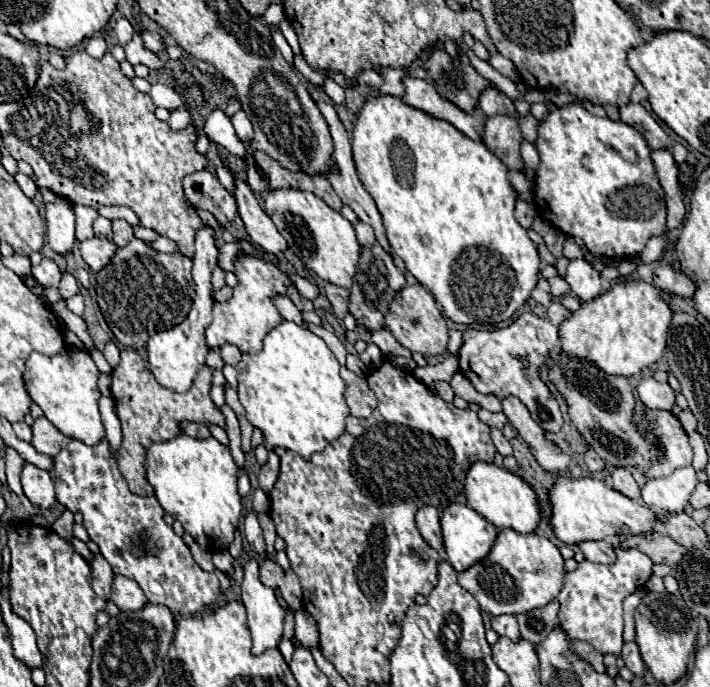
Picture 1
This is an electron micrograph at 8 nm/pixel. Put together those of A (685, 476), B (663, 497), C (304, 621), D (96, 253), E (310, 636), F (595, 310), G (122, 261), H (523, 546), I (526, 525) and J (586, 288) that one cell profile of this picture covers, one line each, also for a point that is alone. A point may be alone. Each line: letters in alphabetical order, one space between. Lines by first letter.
A B
C E
D
F
G
H
I
J

